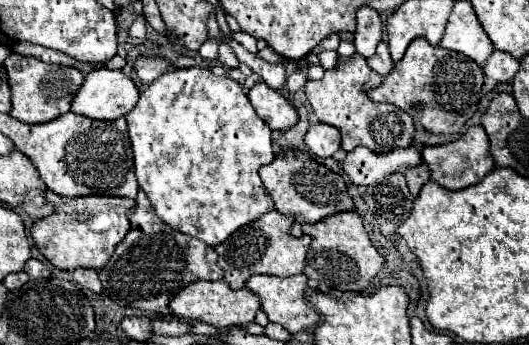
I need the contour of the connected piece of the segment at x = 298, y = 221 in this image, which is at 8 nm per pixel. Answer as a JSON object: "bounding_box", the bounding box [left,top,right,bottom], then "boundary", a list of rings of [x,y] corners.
{"bounding_box":[259,150,355,236],"boundary":[[[285,150],[275,156],[275,160],[259,170],[259,176],[265,188],[271,192],[275,208],[281,214],[293,214],[295,224],[291,228],[293,236],[301,236],[301,224],[315,224],[331,214],[339,214],[341,210],[355,210],[353,198],[347,192],[347,184],[341,174],[327,170],[319,164],[311,154],[299,150]]]}

